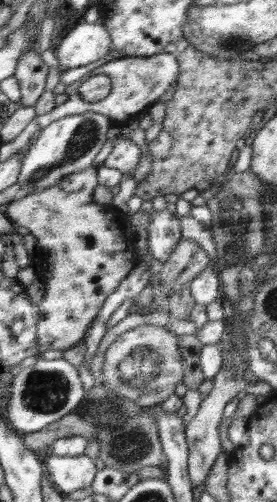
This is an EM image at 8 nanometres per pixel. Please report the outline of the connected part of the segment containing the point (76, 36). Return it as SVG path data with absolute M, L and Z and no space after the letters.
M102 20L95 23L81 21L58 45L56 56L63 69L82 67L83 65L99 64L99 59L111 53L113 41L110 31L106 29Z

